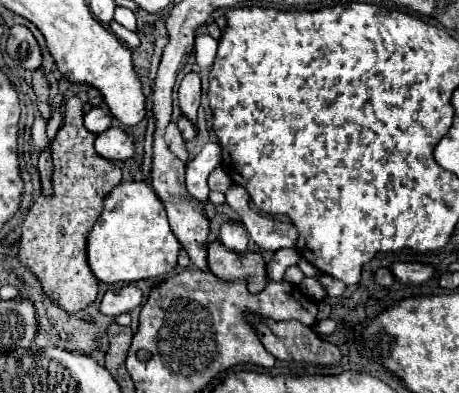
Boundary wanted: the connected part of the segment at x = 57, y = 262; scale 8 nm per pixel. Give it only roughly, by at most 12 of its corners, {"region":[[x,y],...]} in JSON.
{"region":[[70,97],[52,143],[54,195],[18,257],[74,313],[98,295],[86,237],[122,183]]}

